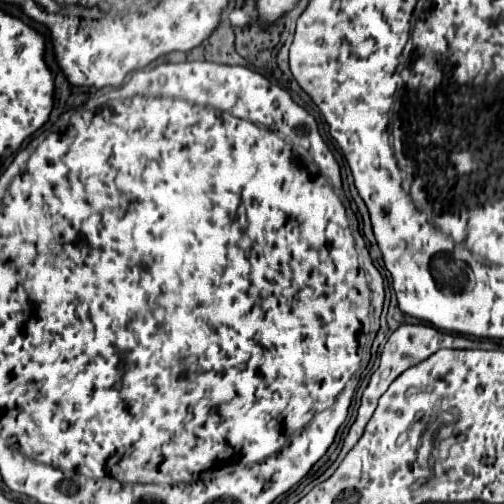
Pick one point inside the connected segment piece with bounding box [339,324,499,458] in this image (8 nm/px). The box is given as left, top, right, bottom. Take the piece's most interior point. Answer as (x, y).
(410, 343)

